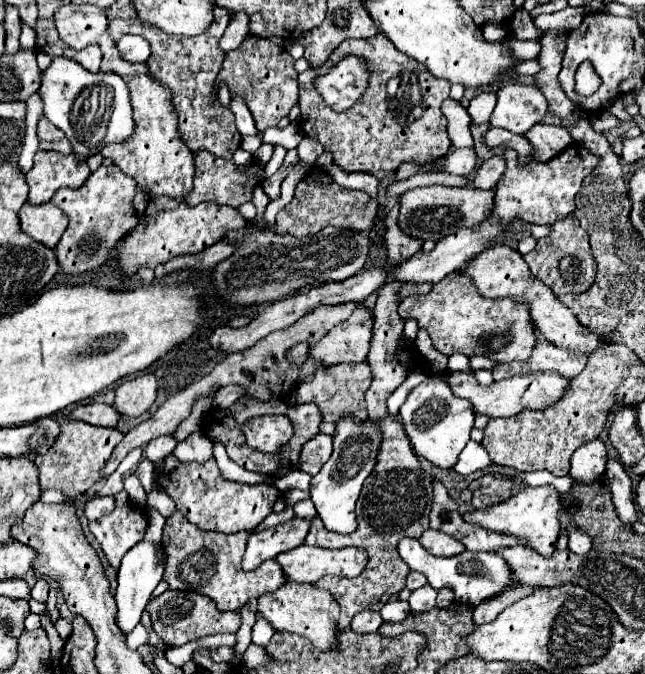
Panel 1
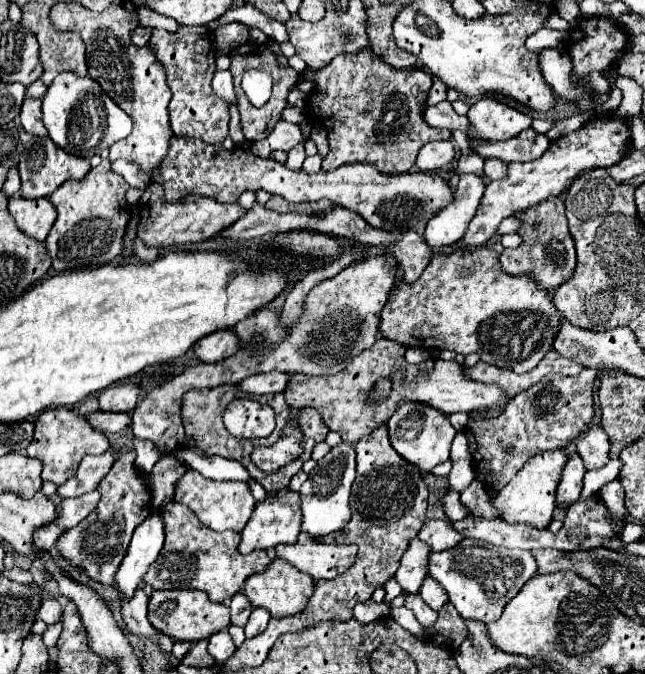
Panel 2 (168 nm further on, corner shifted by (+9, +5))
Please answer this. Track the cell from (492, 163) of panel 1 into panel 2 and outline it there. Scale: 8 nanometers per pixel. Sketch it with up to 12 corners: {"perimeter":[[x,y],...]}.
{"perimeter":[[464,173],[454,201],[428,221],[432,249],[456,245],[478,209],[482,179]]}

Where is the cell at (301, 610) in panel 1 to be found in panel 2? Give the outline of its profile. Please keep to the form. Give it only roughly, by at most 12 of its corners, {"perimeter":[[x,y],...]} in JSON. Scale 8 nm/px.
{"perimeter":[[274,559],[244,583],[244,595],[272,617],[306,609],[314,579]]}

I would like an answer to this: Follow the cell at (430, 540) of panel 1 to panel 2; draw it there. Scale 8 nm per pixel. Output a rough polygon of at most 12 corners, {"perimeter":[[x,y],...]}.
{"perimeter":[[448,519],[426,521],[418,537],[432,551],[446,551],[464,537]]}

